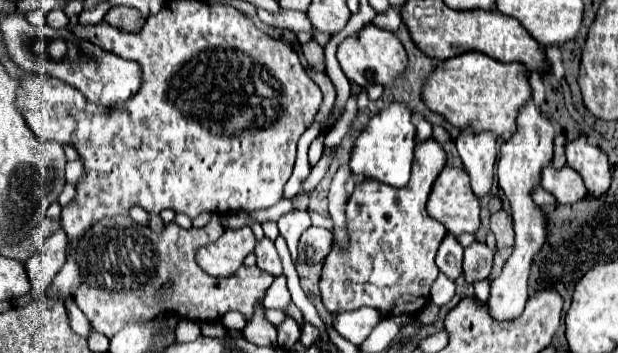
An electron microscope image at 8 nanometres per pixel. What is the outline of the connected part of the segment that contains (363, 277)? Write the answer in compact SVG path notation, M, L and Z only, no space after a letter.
M426 139L416 145L416 155L414 155L414 167L412 167L412 177L406 187L390 187L378 181L360 181L348 199L346 205L346 219L348 219L348 235L350 243L346 251L332 249L330 255L324 261L322 269L322 279L320 279L320 293L322 293L322 303L330 313L342 313L342 311L354 311L360 307L376 307L382 311L384 317L390 315L416 315L420 309L428 303L430 287L438 277L438 267L434 263L436 249L444 235L448 233L442 223L432 219L426 211L426 203L432 191L434 181L438 179L440 171L446 165L446 151L436 139Z

